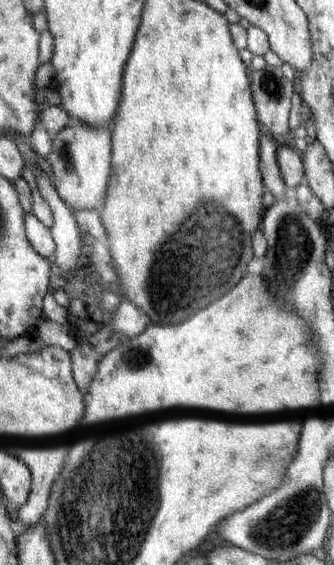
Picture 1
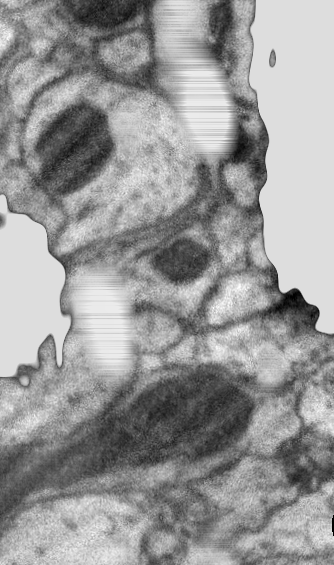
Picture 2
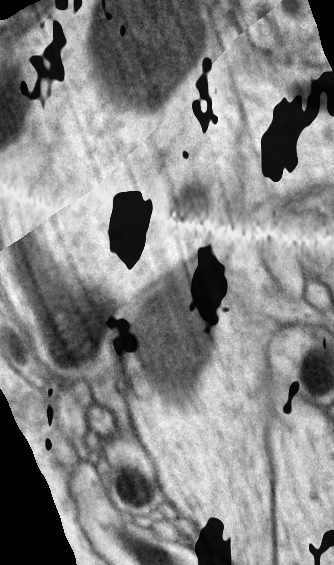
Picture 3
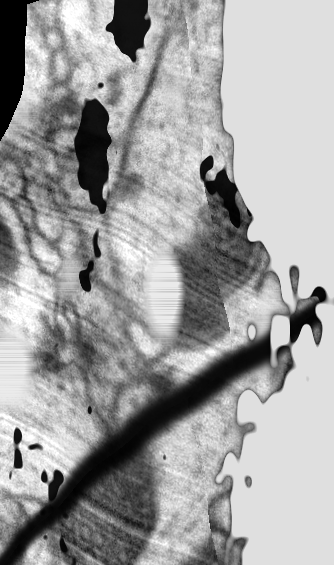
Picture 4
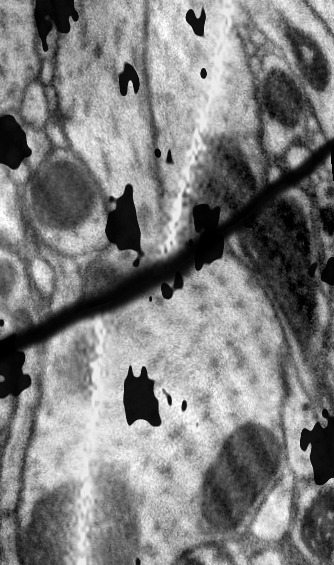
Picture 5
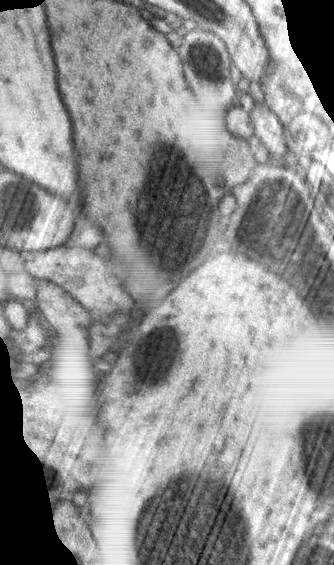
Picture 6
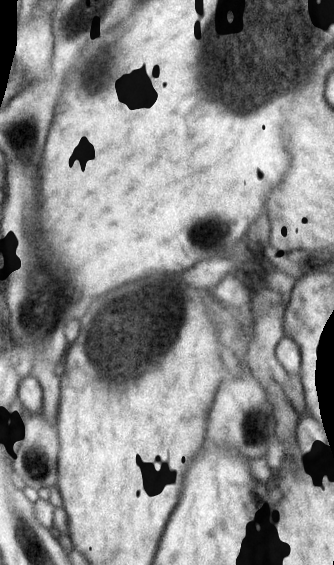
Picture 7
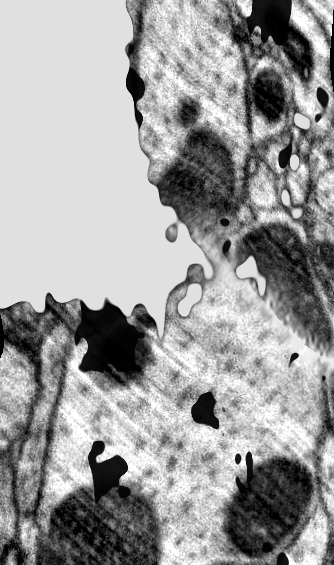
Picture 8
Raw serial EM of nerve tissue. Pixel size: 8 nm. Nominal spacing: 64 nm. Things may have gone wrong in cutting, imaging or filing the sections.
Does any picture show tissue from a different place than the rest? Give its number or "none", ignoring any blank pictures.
2

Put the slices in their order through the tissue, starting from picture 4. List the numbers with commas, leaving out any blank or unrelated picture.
4, 1, 7, 3, 6, 8, 5

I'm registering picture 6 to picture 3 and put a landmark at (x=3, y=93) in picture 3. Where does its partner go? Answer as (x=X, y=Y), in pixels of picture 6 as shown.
(x=329, y=463)

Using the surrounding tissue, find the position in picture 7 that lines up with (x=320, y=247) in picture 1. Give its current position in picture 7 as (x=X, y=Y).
(x=12, y=319)

